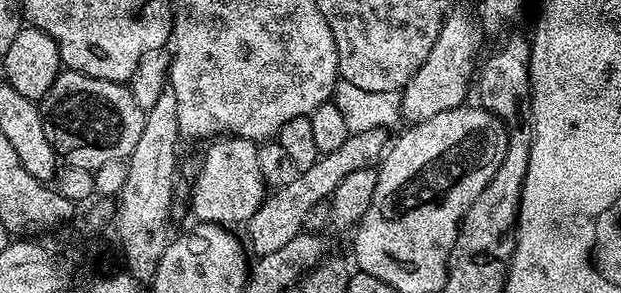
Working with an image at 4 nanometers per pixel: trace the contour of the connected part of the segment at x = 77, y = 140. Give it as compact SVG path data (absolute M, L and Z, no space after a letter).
M76 70L60 72L38 108L45 136L49 136L49 144L53 144L56 155L68 166L92 172L109 160L126 160L133 148L137 148L141 128L145 128L145 111L133 100L124 83L97 80Z

